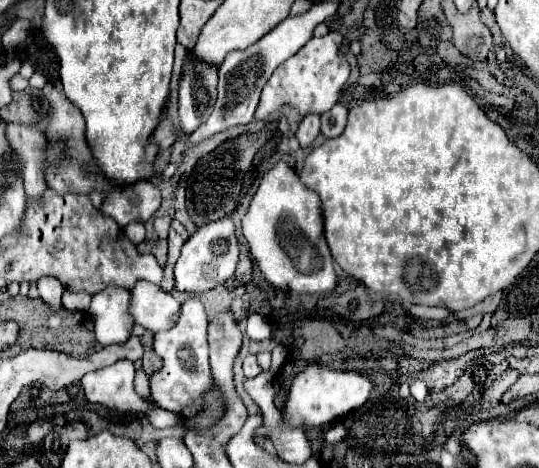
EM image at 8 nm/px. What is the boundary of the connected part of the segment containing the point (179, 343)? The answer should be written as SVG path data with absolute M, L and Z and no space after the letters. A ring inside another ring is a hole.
M197 297L187 299L181 305L177 323L169 331L159 331L153 337L153 351L163 357L163 367L159 373L149 377L151 399L173 413L195 415L201 409L201 393L213 387L209 371L209 347L207 347L207 313Z

